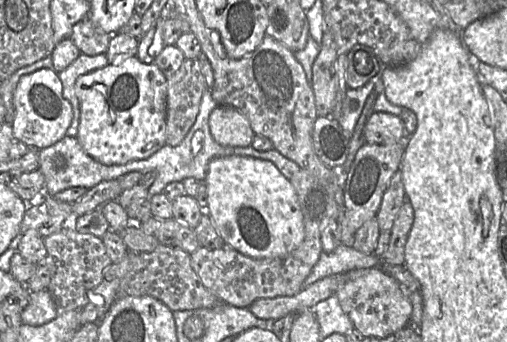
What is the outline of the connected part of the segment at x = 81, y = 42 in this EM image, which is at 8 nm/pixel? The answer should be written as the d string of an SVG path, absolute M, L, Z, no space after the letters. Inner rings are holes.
M85 18L73 26L70 40L82 54L96 56L106 54L113 34L104 32L90 19Z

